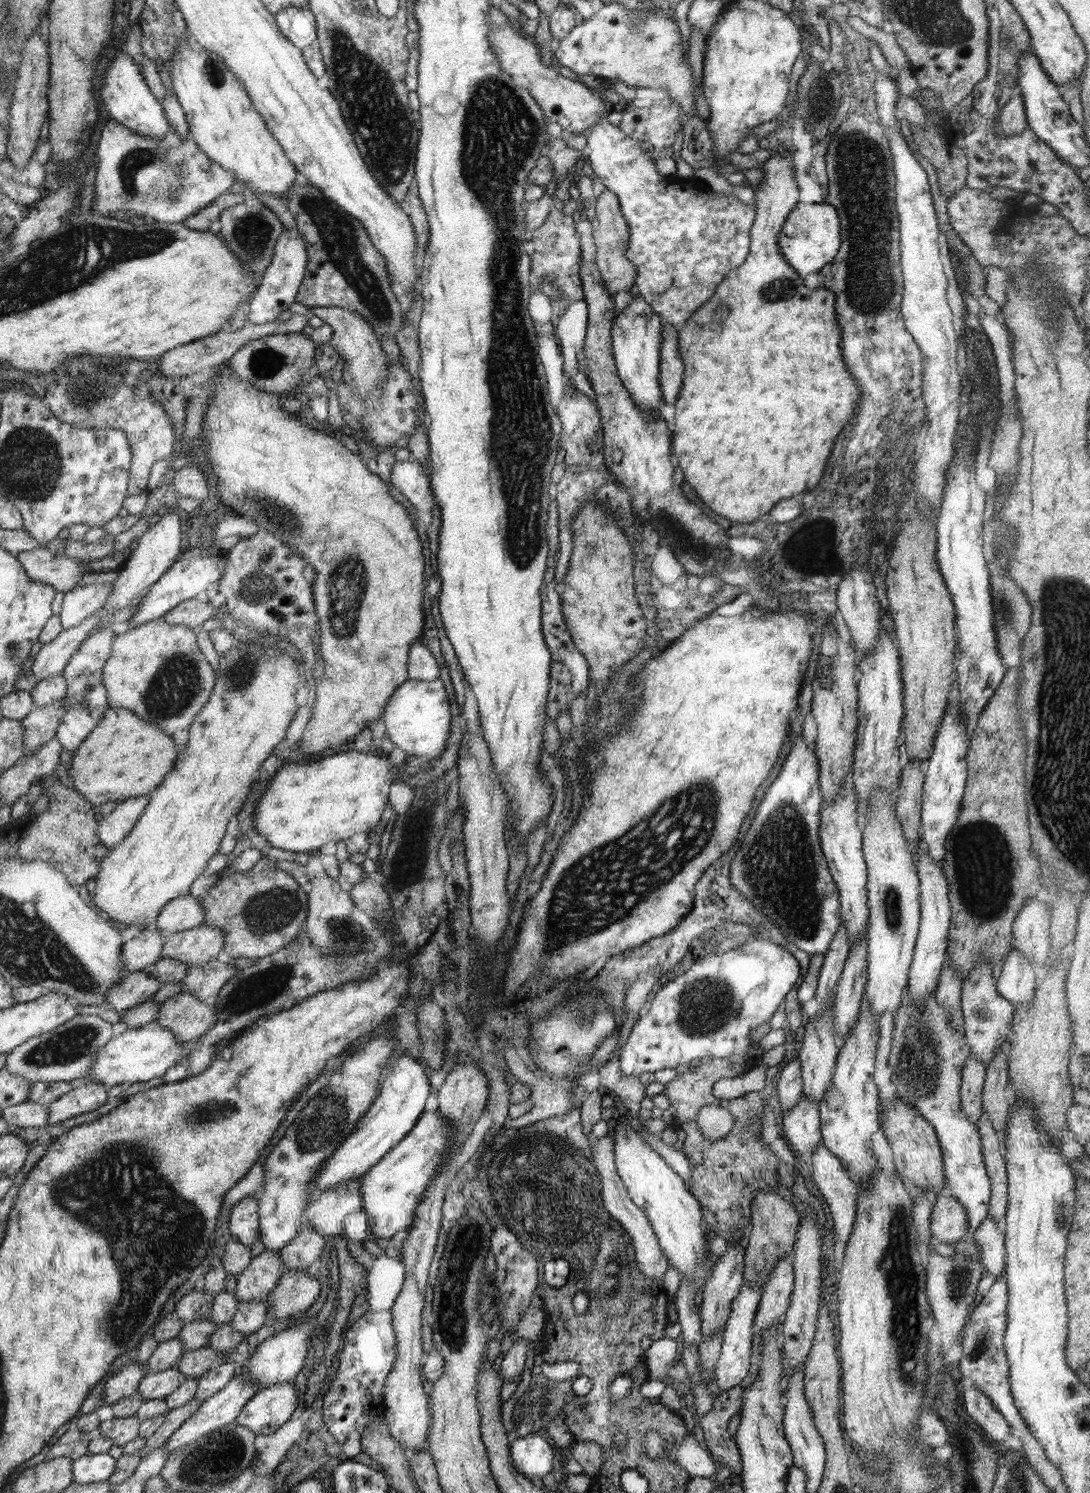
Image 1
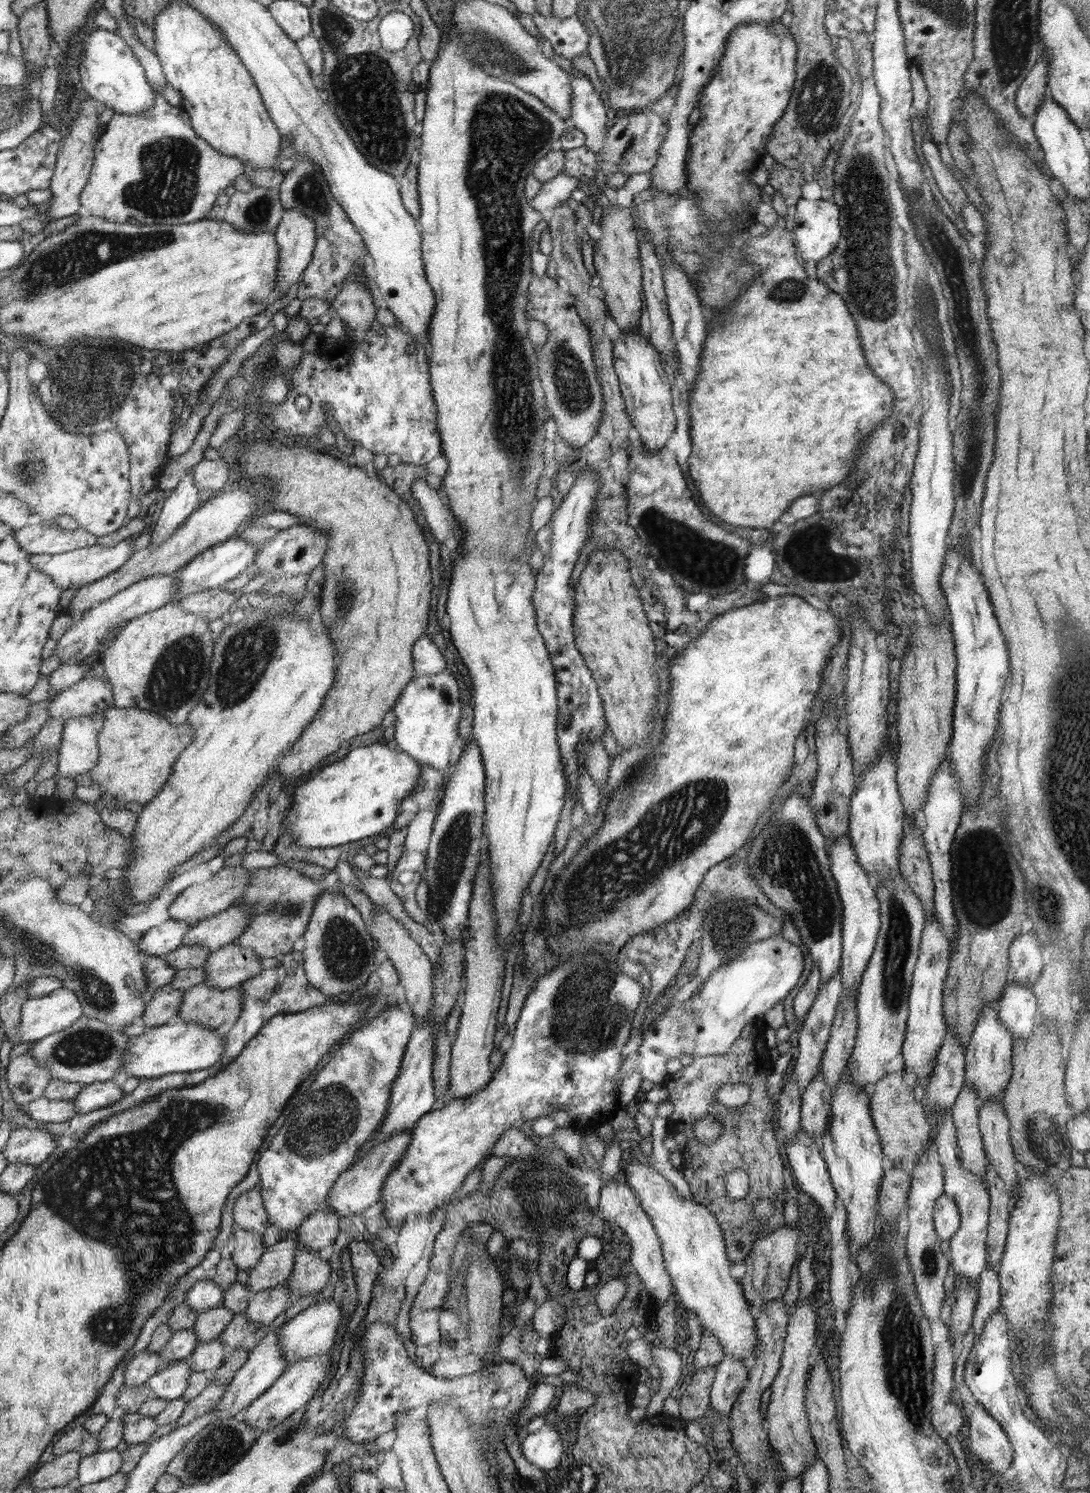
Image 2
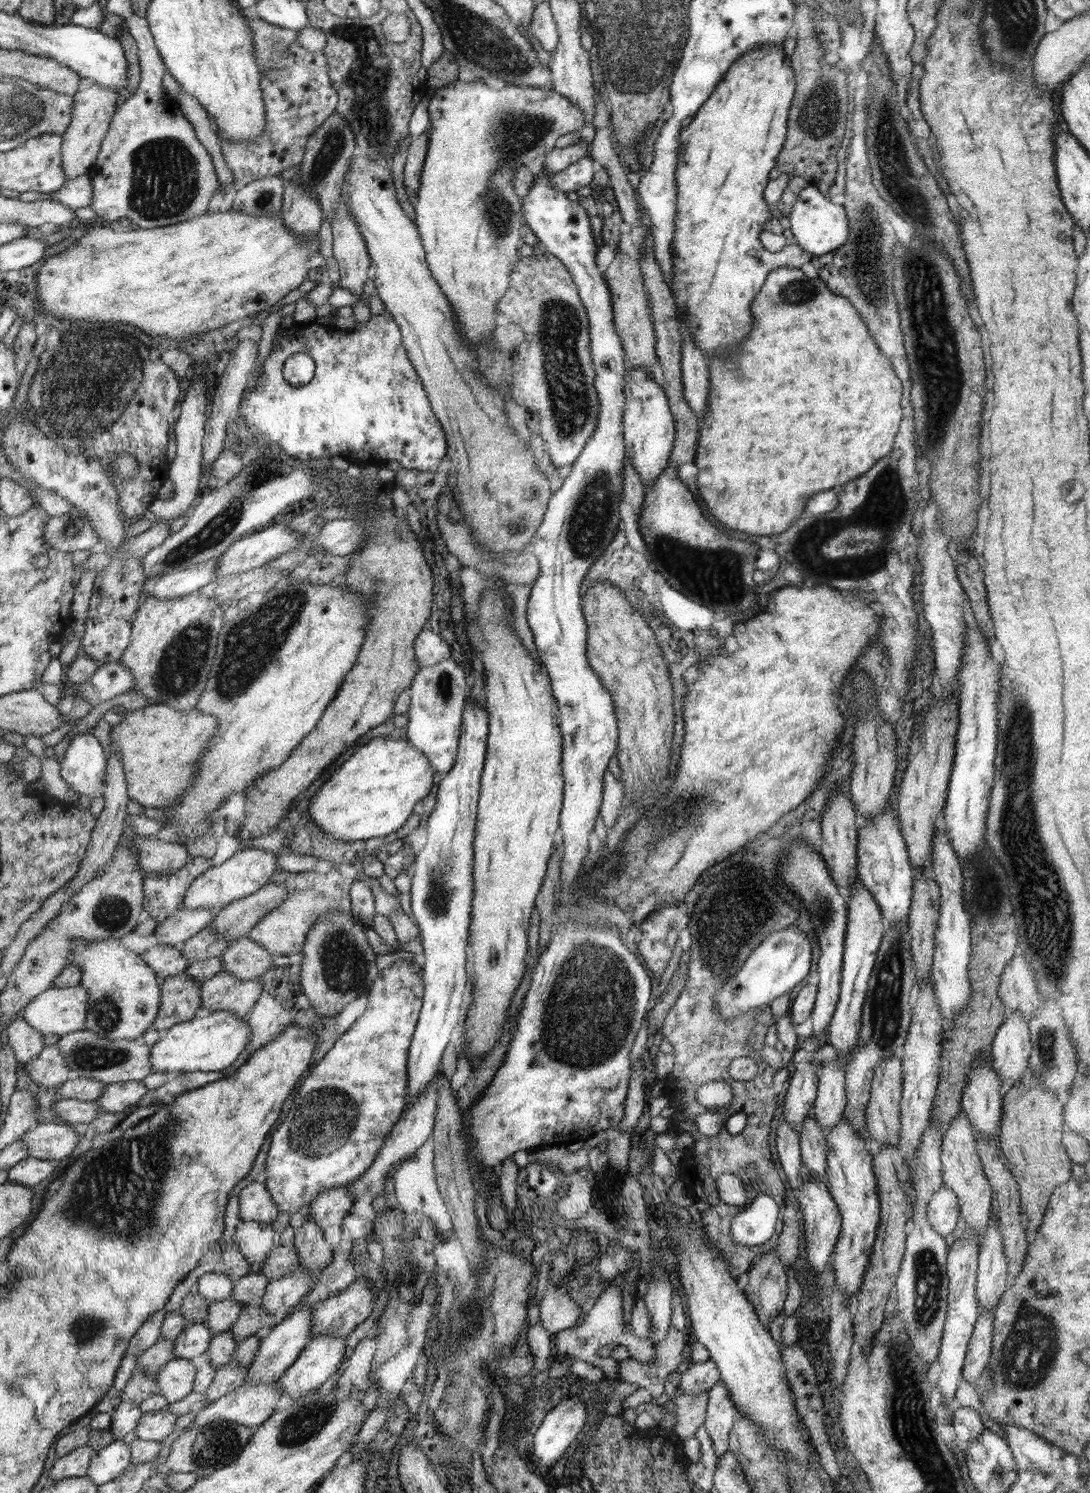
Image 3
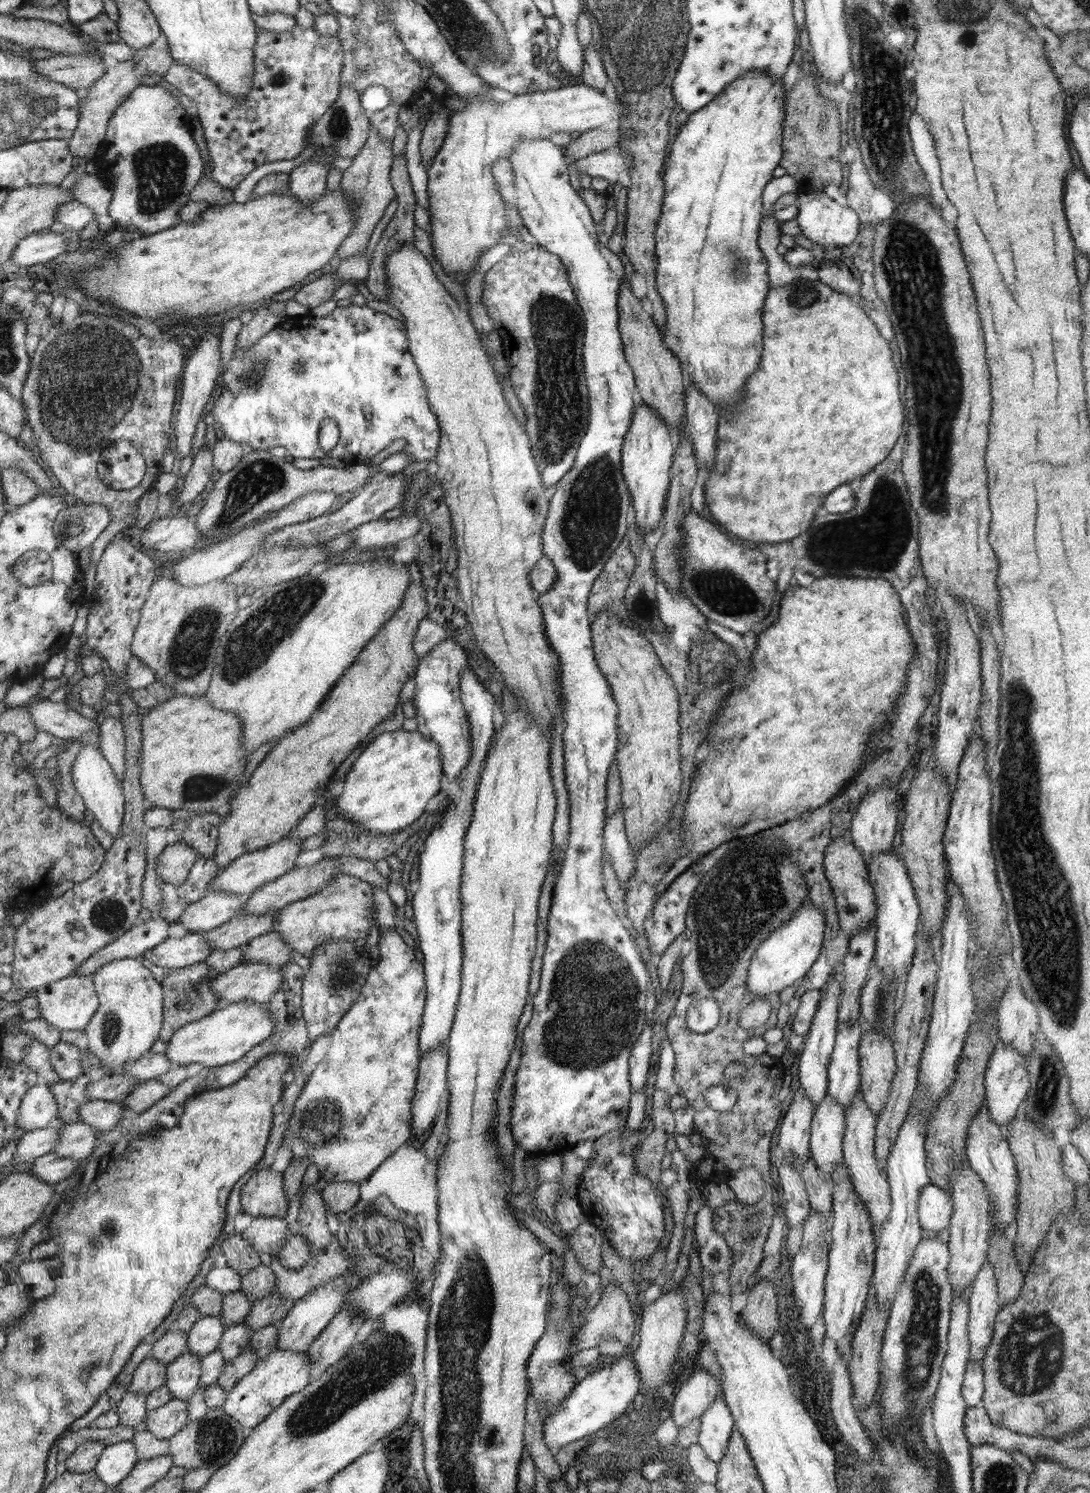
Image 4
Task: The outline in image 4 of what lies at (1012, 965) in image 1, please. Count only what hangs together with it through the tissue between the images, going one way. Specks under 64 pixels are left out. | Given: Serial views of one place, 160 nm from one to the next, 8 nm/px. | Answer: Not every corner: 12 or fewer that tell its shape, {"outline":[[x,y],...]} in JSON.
{"outline":[[1002,1044],[985,1072],[985,1103],[1003,1131],[1031,1089],[1027,1058]]}

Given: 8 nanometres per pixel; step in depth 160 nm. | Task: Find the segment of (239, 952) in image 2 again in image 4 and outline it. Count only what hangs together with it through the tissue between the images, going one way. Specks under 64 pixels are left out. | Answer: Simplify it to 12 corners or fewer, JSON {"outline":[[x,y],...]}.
{"outline":[[276,932],[244,945],[248,962],[273,968],[289,962],[292,947]]}

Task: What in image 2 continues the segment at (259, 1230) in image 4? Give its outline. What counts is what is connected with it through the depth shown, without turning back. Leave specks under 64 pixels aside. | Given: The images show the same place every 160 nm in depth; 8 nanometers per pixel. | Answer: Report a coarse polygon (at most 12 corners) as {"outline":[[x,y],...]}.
{"outline":[[235,1224],[231,1259],[253,1269],[265,1254],[262,1234]]}

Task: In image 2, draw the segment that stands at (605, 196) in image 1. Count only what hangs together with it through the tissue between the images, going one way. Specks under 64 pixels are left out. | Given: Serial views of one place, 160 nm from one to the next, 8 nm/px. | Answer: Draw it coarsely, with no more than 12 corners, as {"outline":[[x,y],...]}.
{"outline":[[631,207],[599,220],[593,265],[620,330],[641,331],[642,269]]}

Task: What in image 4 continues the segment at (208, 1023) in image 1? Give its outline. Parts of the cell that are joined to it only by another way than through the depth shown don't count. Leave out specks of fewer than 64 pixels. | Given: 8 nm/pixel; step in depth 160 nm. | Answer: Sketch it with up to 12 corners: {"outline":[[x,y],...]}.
{"outline":[[242,963],[213,982],[220,1002],[265,1005],[285,984],[280,967]]}

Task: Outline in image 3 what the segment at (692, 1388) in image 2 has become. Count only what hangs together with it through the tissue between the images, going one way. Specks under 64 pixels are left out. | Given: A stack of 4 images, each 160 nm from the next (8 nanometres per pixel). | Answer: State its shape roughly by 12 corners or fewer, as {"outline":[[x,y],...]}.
{"outline":[[708,1392],[674,1398],[684,1442],[705,1424]]}

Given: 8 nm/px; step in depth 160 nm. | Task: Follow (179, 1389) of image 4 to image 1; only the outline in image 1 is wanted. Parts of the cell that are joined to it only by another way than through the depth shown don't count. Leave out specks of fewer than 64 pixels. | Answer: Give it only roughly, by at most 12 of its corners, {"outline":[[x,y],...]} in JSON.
{"outline":[[177,1367],[149,1371],[138,1394],[145,1401],[170,1396],[188,1377]]}

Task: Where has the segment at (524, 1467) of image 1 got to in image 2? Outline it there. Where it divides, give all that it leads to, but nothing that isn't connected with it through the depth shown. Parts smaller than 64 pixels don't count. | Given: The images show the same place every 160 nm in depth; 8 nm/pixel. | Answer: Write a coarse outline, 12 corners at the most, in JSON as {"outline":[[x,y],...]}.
{"outline":[[556,1427],[522,1432],[522,1455],[543,1472],[559,1468],[563,1441]]}

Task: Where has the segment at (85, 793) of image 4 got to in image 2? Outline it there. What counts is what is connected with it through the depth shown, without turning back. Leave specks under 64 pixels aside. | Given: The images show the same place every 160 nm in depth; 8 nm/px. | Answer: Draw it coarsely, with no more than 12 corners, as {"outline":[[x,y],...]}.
{"outline":[[90,715],[65,720],[58,775],[89,772],[100,758]]}

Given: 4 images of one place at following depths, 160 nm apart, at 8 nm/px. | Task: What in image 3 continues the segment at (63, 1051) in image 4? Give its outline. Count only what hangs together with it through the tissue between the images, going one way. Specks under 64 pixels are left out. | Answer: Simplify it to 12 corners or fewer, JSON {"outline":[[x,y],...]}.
{"outline":[[54,1045],[20,1067],[42,1088],[58,1087],[72,1076]]}

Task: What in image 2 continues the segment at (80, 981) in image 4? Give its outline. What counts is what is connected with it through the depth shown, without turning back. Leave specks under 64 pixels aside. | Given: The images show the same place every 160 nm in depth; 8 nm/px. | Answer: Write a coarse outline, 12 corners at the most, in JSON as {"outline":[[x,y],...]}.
{"outline":[[76,992],[27,999],[13,1044],[36,1043],[82,1016]]}

